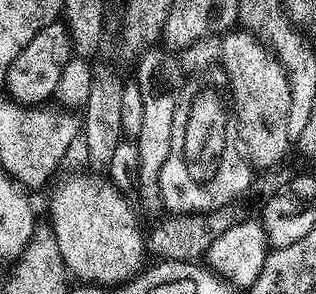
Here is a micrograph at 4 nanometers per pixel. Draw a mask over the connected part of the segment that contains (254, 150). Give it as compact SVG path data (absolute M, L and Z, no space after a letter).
M244 28L234 29L222 37L220 62L228 66L229 75L227 77L233 80L231 87L237 98L234 111L237 113L242 144L250 163L257 168L279 165L284 160L289 146L291 150L291 139L287 136L287 119L291 109L291 84L287 80L285 69L279 64L276 54L272 54L265 43Z

